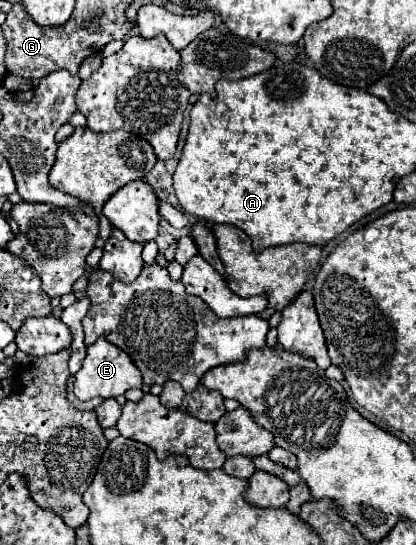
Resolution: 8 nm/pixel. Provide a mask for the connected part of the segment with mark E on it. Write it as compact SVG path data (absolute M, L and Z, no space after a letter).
M99 338L93 346L87 348L87 356L83 360L83 366L75 374L73 394L79 400L91 400L95 396L99 396L99 398L117 398L117 396L125 394L129 388L141 388L141 386L143 386L141 372L137 370L137 366L133 366L131 358L121 348L113 346L109 340Z

